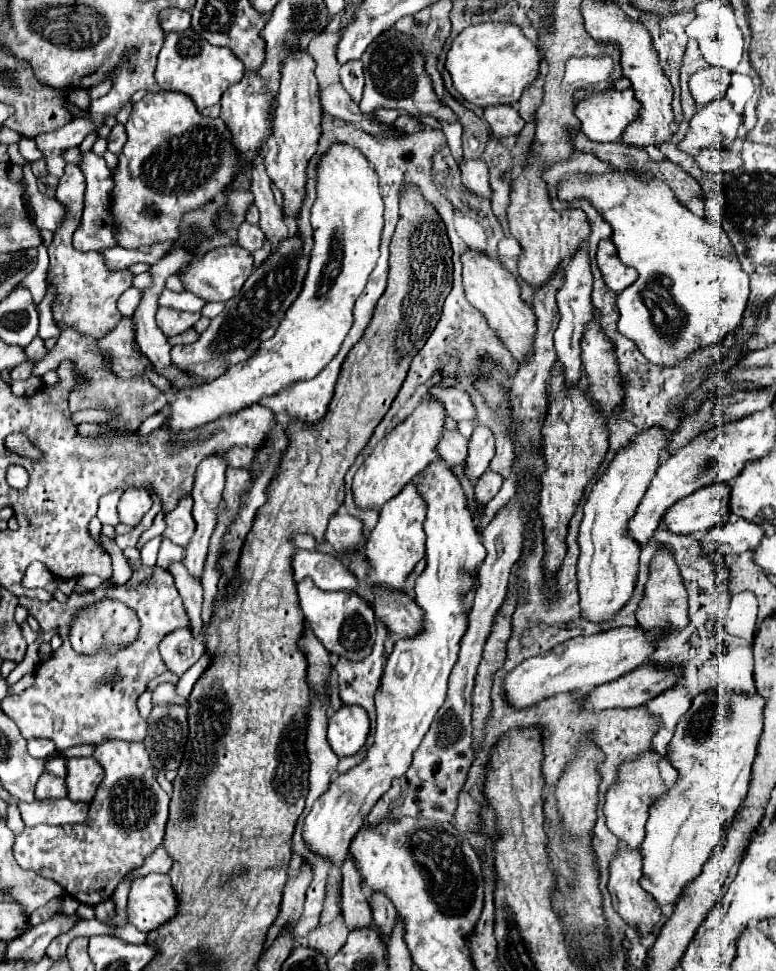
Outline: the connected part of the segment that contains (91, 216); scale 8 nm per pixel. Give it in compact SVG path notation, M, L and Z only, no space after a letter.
M91 150L81 152L79 168L85 174L87 190L85 190L85 208L83 208L81 224L73 234L73 246L81 252L113 248L117 244L113 242L113 222L109 222L109 186L113 186L113 182L109 182L109 168L107 168L105 160L101 156L97 156L95 152L91 152Z

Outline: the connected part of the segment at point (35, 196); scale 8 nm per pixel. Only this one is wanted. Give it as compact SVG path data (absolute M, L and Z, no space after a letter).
M23 166L23 174L25 174L25 182L27 182L27 200L33 208L37 228L55 232L67 214L65 206L59 200L47 198L45 194L41 194L37 190L37 180L35 180L35 174L31 172L31 166Z

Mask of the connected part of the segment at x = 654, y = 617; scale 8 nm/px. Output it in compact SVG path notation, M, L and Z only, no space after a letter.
M659 550L651 564L649 582L645 586L645 598L641 600L641 606L637 608L637 620L641 628L657 628L659 632L677 632L683 630L689 624L687 616L687 590L683 586L683 580L679 576L677 564L669 550Z

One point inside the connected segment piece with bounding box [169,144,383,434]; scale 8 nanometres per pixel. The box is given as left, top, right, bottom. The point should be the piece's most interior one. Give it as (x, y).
(347, 216)

